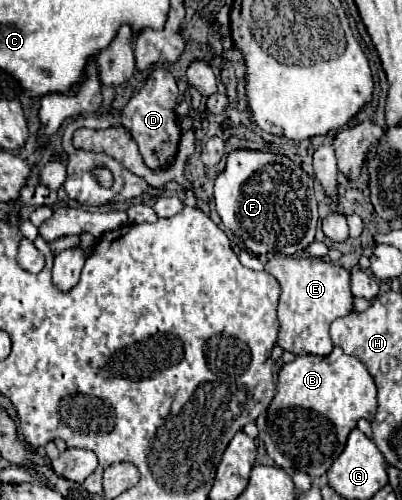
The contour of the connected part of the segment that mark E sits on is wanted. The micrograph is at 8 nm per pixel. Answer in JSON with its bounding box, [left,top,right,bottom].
[264,257,352,355]

